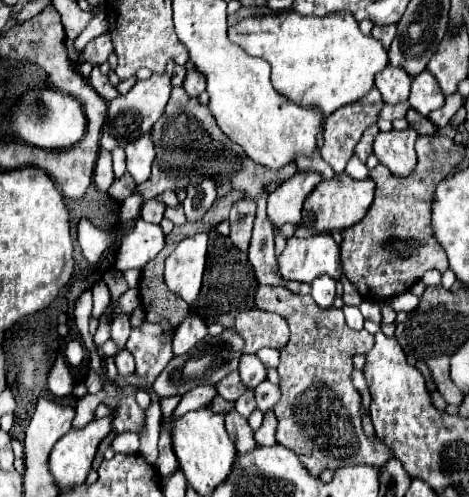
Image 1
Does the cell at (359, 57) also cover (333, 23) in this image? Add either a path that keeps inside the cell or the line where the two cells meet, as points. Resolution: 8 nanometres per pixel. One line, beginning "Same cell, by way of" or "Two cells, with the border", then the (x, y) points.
Same cell, by way of (352, 52)

